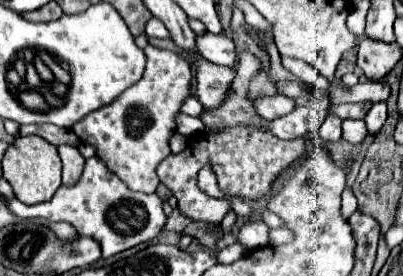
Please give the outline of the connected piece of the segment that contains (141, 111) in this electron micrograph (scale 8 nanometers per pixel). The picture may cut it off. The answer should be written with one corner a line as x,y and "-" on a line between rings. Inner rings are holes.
154,46
144,48
148,64
138,84
130,86
116,102
102,106
72,126
76,136
96,148
96,156
114,172
128,188
152,194
158,186
156,166
170,156
170,134
174,134
174,116
184,98
190,96
190,70
184,58

